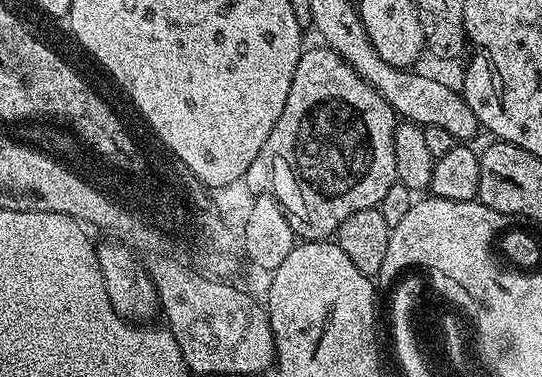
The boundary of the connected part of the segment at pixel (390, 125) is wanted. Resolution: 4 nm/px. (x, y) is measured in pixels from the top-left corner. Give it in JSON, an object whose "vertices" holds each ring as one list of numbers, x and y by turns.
{"vertices":[[317,44,313,50,312,47,305,49,300,55,298,68,294,68,294,80,290,84,290,96,286,96,286,108,282,108,282,116,278,116,278,124,274,124,274,132,270,132,266,144,262,144,262,152,254,156,254,164,250,164,250,168,245,172,243,185,248,185,253,195,271,194,278,199,280,207,288,216,288,223,292,225,292,231,301,239,309,242,331,239,340,229,341,224,350,220,350,216,354,216,354,212,379,207,386,192,397,183,394,168,394,132,397,121,396,111,390,108,390,104,386,104,386,100,382,100,382,96,378,96,378,92,374,92,374,88,370,88,370,84,366,84,366,80,362,80,362,76,358,76,358,72,354,72,354,68,346,60,342,60,342,56,338,56,323,44]]}

